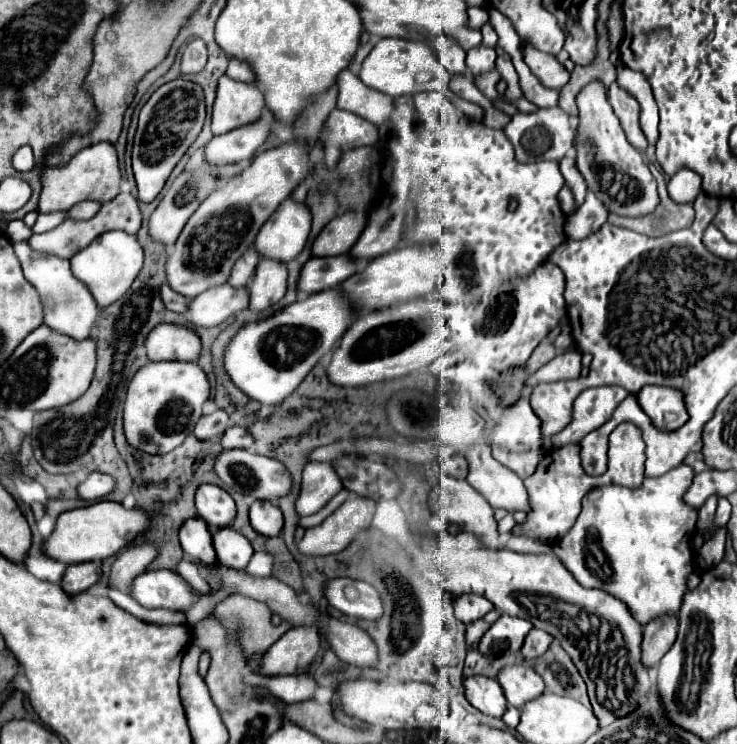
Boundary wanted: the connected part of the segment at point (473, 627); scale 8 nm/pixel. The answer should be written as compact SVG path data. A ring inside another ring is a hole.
M491 610L487 616L475 620L473 624L469 624L467 630L465 630L465 642L467 642L467 646L473 648L475 642L479 642L479 638L489 630L489 626L491 626L497 618L499 618L499 614L497 614L495 610Z

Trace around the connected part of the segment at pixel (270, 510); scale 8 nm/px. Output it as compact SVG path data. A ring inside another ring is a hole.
M253 502L249 508L251 526L263 536L277 536L283 528L283 514L271 502Z

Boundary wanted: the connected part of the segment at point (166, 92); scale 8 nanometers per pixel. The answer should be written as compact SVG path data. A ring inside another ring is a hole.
M177 78L159 86L147 104L139 112L139 126L133 142L133 174L139 190L141 202L151 202L165 186L171 170L179 162L179 158L187 152L187 148L195 142L205 122L205 96L199 84ZM167 134L167 144L163 146L161 138Z

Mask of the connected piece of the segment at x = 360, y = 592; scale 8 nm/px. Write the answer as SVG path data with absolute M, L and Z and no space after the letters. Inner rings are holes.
M333 578L325 584L325 596L333 608L345 612L345 616L361 620L377 620L383 614L379 592L359 580Z

